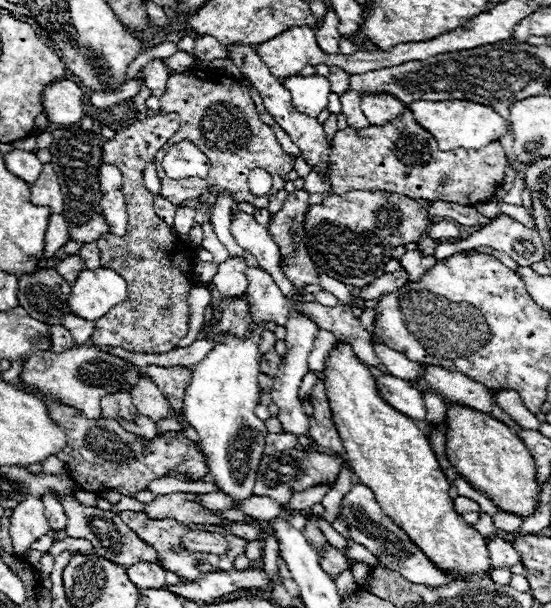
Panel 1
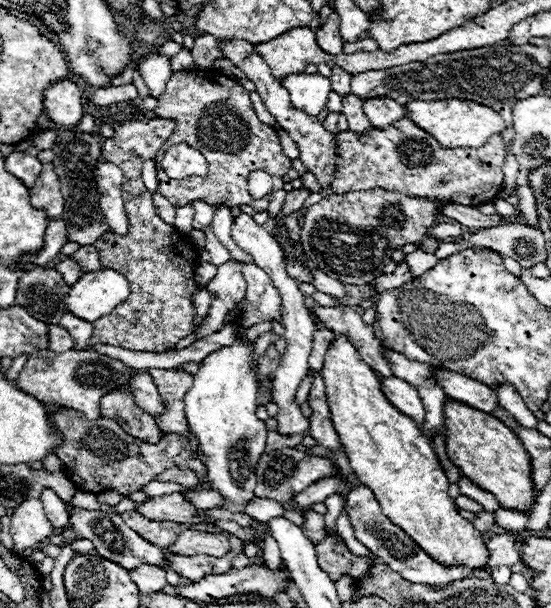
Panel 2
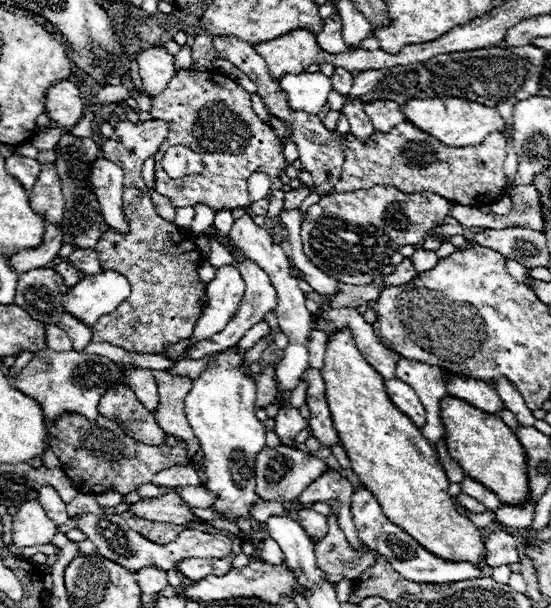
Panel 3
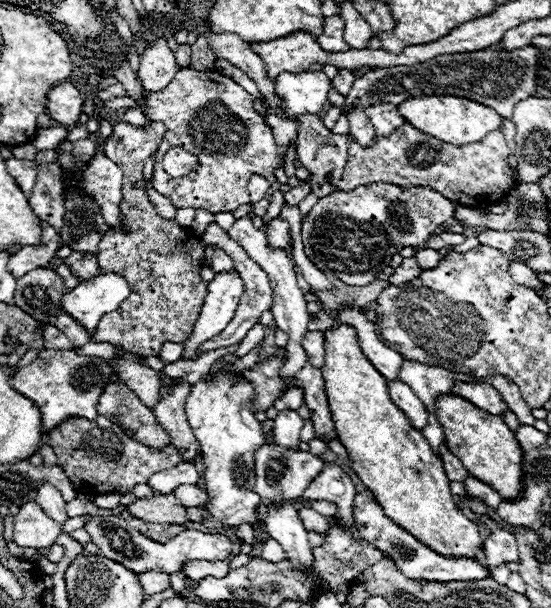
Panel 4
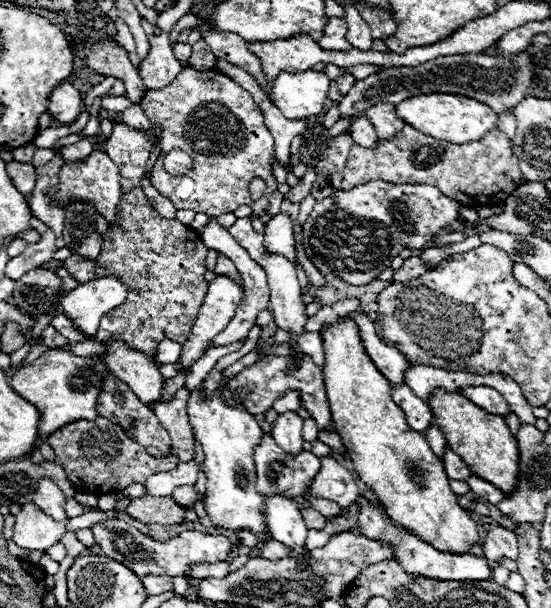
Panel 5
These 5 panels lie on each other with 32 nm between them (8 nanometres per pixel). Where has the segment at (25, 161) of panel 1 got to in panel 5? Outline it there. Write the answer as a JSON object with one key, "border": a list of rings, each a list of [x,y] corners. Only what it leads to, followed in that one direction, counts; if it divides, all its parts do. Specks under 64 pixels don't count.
{"border":[[[12,160],[6,164],[6,172],[18,192],[22,194],[32,192],[34,182],[36,182],[36,168],[32,164],[18,164]]]}

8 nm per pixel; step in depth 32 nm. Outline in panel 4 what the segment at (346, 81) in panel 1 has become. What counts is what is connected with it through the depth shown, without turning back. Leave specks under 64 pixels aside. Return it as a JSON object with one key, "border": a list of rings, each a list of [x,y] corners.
{"border":[[[340,70],[338,76],[336,76],[332,82],[334,82],[336,90],[338,90],[342,96],[346,96],[348,90],[352,88],[352,84],[354,84],[354,74],[352,74],[350,70]]]}

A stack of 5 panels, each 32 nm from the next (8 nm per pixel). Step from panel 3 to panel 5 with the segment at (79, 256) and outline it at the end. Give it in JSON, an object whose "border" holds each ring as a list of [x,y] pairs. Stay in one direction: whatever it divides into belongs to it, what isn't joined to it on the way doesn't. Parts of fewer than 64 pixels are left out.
{"border":[[[70,256],[66,260],[62,260],[62,266],[70,272],[70,276],[74,280],[82,282],[90,282],[90,278],[94,278],[94,262],[86,262],[84,258],[78,256]]]}

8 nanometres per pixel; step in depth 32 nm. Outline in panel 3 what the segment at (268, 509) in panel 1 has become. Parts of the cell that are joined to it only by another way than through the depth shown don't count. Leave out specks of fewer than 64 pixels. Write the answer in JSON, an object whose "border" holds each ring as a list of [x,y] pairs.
{"border":[[[260,500],[258,506],[252,506],[252,518],[258,522],[266,522],[266,518],[270,518],[270,514],[282,514],[282,504],[280,502],[264,502]]]}

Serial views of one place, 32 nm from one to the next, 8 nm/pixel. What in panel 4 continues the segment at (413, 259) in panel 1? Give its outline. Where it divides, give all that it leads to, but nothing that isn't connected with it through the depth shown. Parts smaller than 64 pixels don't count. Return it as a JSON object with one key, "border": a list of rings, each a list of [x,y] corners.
{"border":[[[424,248],[424,250],[418,250],[416,254],[416,260],[420,264],[422,270],[430,270],[430,268],[436,268],[438,262],[442,260],[444,256],[440,256],[438,250],[432,250],[432,248]]]}

